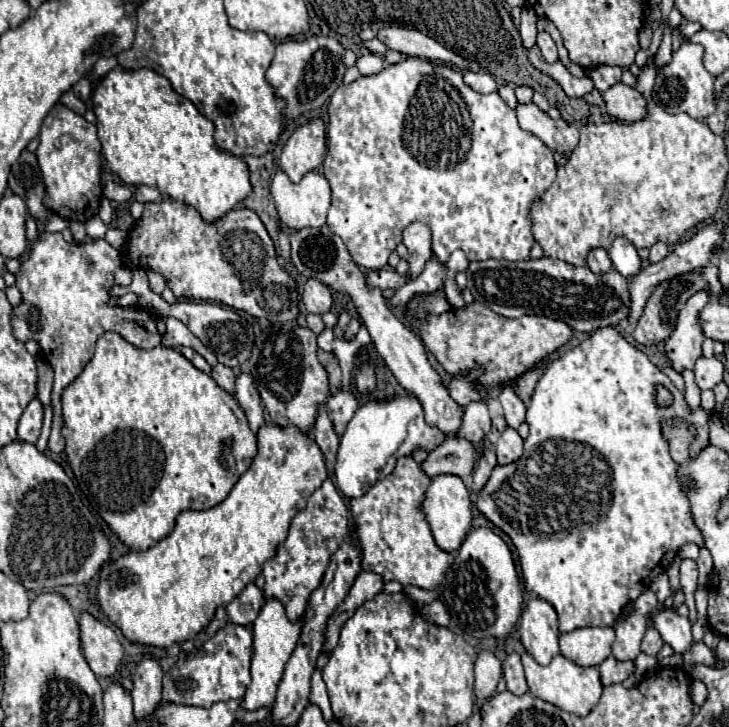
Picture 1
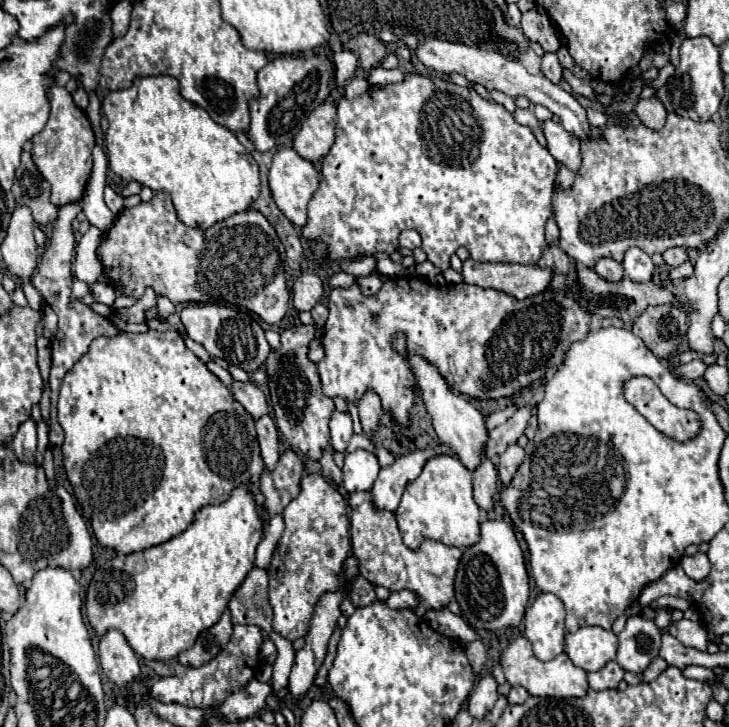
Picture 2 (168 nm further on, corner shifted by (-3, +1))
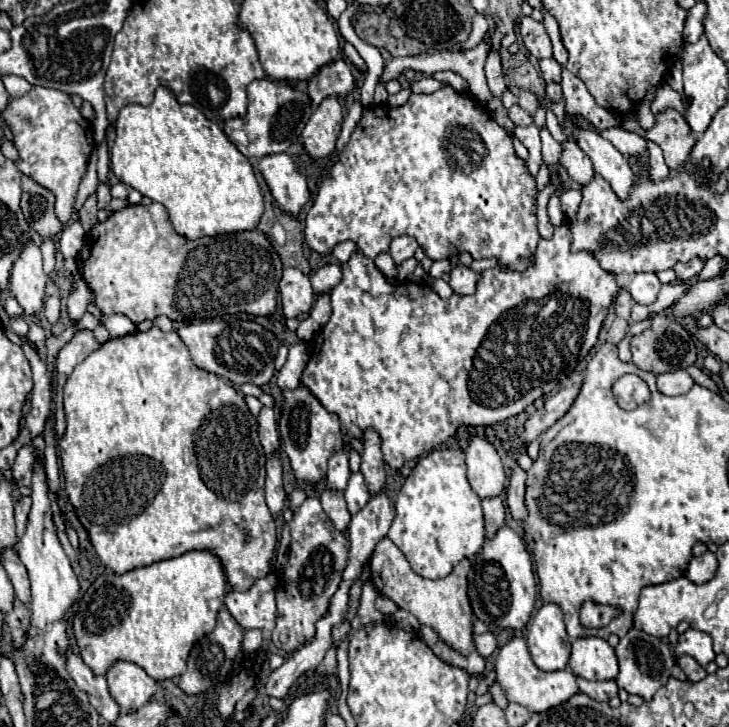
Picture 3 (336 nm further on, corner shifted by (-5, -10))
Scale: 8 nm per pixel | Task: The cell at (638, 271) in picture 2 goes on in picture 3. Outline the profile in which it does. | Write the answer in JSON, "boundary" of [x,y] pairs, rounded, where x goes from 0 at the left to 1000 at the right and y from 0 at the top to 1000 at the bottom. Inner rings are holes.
{"boundary":[[[875,376],[875,378],[867,381],[861,400],[864,400],[864,406],[870,409],[872,417],[892,420],[903,409],[905,395],[908,395],[908,389],[903,387],[900,376]]]}

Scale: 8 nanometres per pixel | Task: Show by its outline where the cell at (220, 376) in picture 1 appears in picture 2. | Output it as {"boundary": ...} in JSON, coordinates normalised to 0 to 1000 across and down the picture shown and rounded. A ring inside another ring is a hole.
{"boundary":[[[318,525],[318,542],[324,545],[324,550],[343,567],[343,572],[348,578],[359,575],[368,569],[368,553],[365,545],[357,534],[351,534],[346,525]]]}

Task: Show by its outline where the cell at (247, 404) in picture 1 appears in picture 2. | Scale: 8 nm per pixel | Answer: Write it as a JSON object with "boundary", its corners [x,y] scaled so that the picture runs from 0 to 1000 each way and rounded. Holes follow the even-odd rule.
{"boundary":[[[362,572],[362,575],[351,578],[351,594],[354,594],[354,608],[357,608],[362,638],[365,638],[368,649],[373,649],[384,630],[384,605],[381,605],[381,591],[379,591],[373,575]]]}

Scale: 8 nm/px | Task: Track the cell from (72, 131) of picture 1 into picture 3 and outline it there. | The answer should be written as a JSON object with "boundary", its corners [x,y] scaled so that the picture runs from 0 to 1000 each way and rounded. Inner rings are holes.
{"boundary":[[[44,120],[33,133],[16,136],[5,150],[5,164],[19,183],[19,199],[27,208],[25,232],[44,243],[77,271],[77,298],[93,307],[102,293],[102,274],[110,246],[118,238],[121,216],[129,205],[126,169],[110,158],[96,131],[80,122]]]}

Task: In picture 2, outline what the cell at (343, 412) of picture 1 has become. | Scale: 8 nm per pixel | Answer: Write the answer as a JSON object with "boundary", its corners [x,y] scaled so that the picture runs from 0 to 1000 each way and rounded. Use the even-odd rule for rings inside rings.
{"boundary":[[[458,567],[455,578],[453,578],[453,611],[458,616],[458,622],[475,622],[475,613],[483,602],[483,578],[480,569],[469,569],[469,567]]]}

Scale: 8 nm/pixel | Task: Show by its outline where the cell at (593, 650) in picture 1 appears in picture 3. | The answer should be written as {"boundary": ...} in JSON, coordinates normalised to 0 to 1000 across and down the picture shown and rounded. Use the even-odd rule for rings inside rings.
{"boundary":[[[796,876],[785,882],[785,901],[779,917],[787,928],[809,937],[834,937],[848,928],[848,909],[842,893],[831,879]]]}

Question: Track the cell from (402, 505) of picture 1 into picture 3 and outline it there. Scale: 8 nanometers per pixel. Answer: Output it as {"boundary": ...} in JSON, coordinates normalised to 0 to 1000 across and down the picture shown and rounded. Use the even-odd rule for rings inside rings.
{"boundary":[[[527,739],[513,752],[513,761],[508,766],[508,791],[510,791],[508,799],[516,807],[516,813],[521,818],[529,818],[532,824],[538,824],[549,838],[562,840],[576,854],[576,860],[593,862],[615,887],[631,893],[634,898],[650,895],[647,835],[645,835],[642,818],[639,818],[642,783],[645,783],[645,772],[636,769],[623,780],[623,785],[612,796],[598,796],[598,799],[582,796],[562,783],[554,761],[532,739]]]}

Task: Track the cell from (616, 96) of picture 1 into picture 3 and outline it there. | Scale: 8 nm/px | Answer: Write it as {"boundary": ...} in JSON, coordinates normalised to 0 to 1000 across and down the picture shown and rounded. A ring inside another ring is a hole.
{"boundary":[[[927,150],[900,155],[900,169],[883,183],[883,188],[908,202],[911,221],[919,232],[930,232],[941,221],[941,213],[947,213],[947,202],[955,197],[944,169]]]}

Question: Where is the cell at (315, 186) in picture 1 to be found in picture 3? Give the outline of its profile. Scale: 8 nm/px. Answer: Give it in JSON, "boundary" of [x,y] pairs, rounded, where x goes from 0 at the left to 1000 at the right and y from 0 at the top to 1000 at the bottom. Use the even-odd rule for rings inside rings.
{"boundary":[[[398,210],[368,213],[357,221],[357,235],[381,285],[392,296],[409,298],[414,285],[425,274],[425,263],[422,263],[420,241],[409,235],[403,216]]]}

